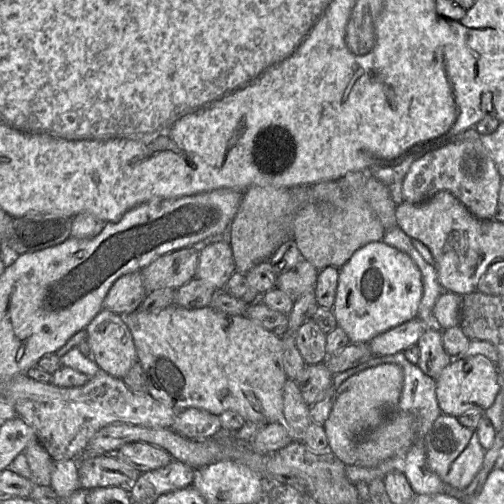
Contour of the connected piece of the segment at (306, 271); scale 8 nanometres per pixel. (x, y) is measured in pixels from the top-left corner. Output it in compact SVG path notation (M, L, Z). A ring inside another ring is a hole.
M302 259L291 269L277 275L276 287L293 301L314 290L319 270L307 260Z

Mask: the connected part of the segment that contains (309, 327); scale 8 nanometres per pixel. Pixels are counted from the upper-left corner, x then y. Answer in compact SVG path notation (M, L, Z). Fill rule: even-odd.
M312 319L305 321L293 337L295 345L307 365L322 363L328 357L326 334Z

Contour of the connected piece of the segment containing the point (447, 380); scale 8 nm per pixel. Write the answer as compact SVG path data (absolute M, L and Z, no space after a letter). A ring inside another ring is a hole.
M484 356L453 358L436 379L436 397L442 414L459 417L470 412L484 413L500 391L499 370Z

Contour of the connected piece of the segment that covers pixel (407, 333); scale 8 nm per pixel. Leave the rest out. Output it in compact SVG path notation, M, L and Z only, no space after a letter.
M415 318L374 337L368 346L373 356L404 352L410 346L417 345L420 336L427 329L423 321Z

